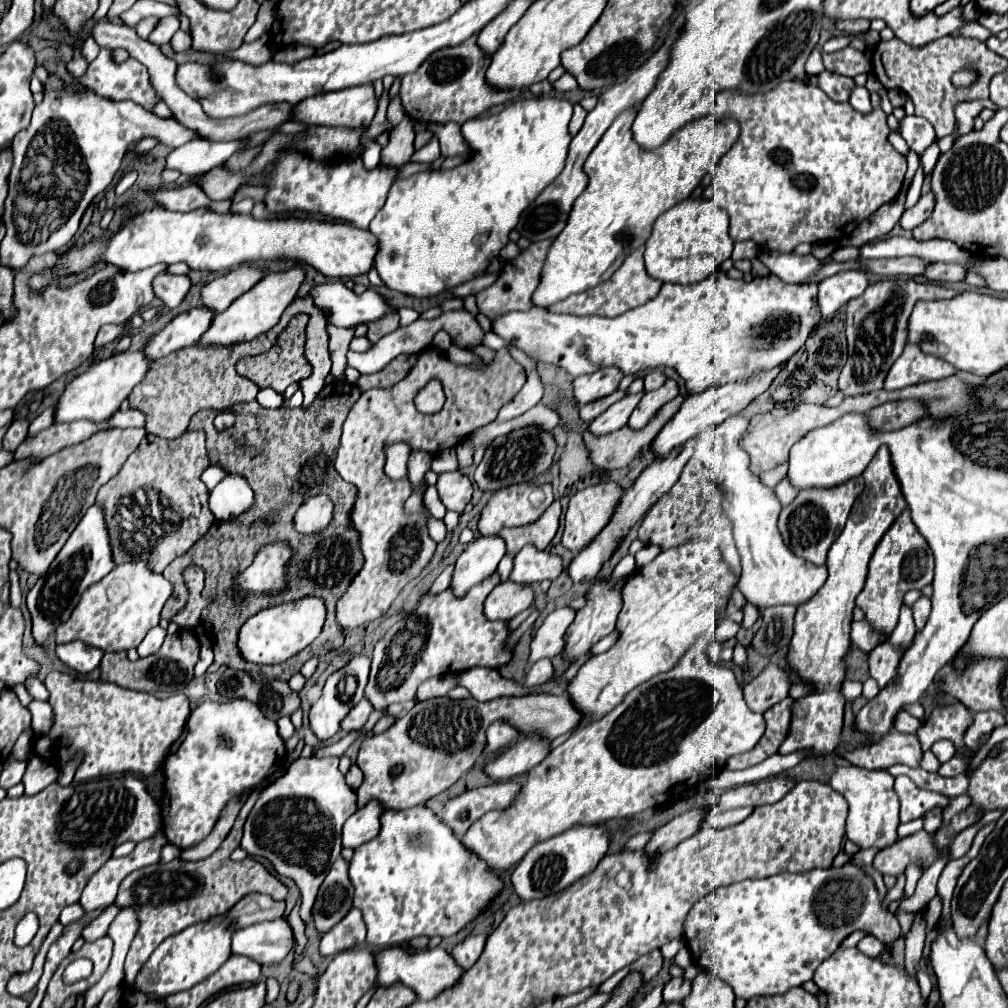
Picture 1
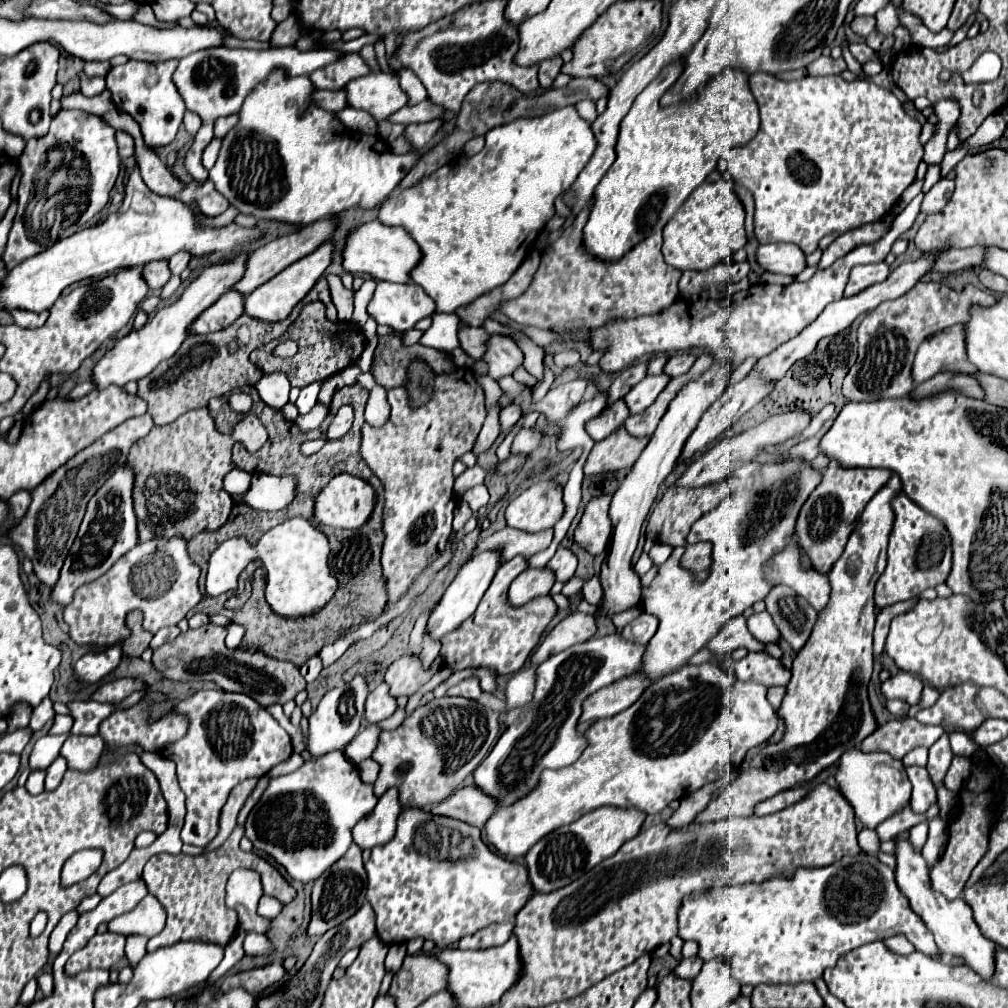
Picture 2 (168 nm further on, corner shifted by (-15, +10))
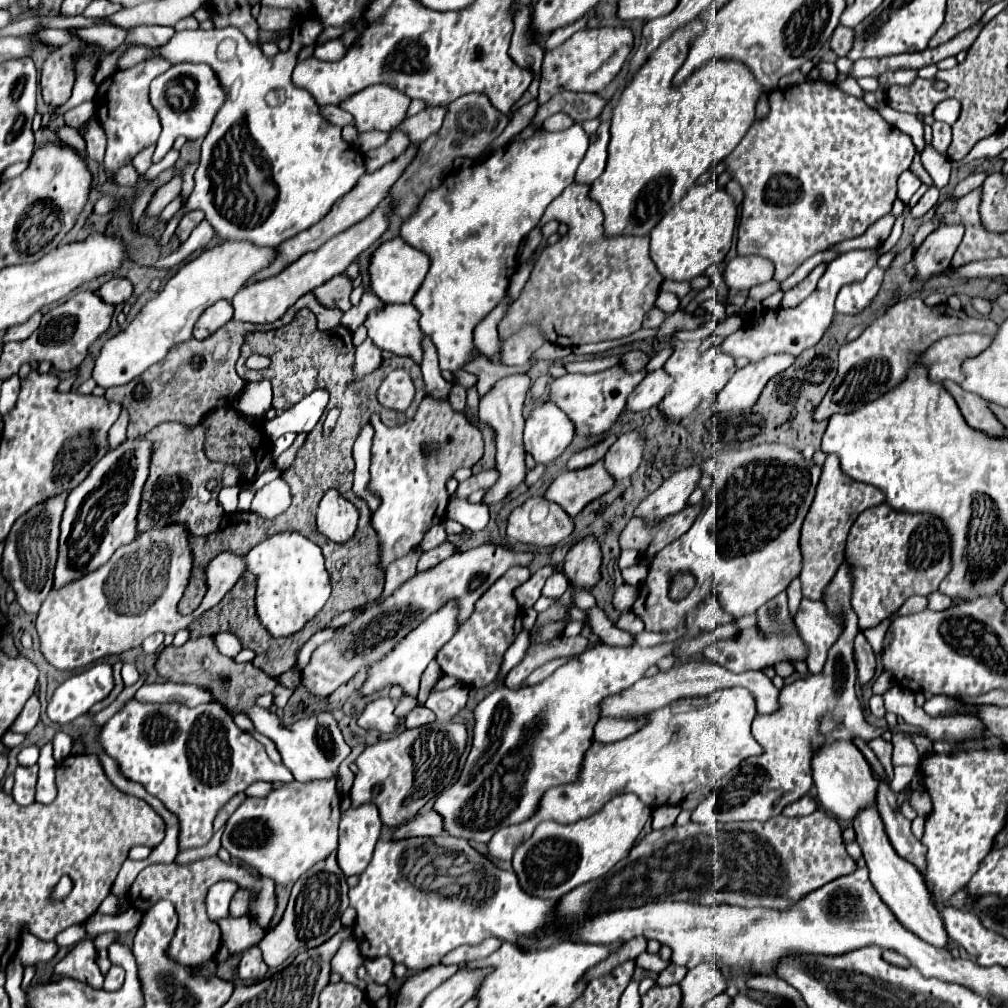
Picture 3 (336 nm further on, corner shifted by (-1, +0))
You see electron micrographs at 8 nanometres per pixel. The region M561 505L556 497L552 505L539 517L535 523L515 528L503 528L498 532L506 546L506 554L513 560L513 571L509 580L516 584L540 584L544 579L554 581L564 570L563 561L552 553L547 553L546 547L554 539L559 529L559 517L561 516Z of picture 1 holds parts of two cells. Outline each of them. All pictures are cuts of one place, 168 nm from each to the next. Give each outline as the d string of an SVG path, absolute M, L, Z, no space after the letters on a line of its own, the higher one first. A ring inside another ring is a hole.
M556 497L552 505L546 509L546 512L535 523L500 530L497 537L501 537L504 541L506 554L513 559L524 546L534 546L540 551L546 550L559 529L560 514L561 505L559 498Z
M524 546L512 560L513 571L509 580L516 584L540 584L544 579L554 581L564 570L560 556L534 546Z

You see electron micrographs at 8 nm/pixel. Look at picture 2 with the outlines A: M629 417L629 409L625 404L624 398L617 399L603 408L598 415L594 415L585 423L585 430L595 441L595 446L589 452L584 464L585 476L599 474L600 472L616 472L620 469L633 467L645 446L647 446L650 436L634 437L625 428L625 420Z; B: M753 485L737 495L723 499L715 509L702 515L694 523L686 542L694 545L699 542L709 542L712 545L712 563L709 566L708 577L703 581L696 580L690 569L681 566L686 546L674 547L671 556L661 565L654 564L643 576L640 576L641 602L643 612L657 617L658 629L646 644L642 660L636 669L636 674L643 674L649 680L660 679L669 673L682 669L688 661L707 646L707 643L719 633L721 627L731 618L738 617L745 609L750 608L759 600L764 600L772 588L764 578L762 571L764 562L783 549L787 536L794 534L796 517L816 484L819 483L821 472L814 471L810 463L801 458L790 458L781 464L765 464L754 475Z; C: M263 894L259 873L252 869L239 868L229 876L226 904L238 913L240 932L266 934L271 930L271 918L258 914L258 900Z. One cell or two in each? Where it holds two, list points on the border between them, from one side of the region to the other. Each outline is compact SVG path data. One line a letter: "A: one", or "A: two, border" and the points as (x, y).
A: two, border (624, 424), (621, 424), (615, 430), (612, 430), (595, 442)
B: one
C: one

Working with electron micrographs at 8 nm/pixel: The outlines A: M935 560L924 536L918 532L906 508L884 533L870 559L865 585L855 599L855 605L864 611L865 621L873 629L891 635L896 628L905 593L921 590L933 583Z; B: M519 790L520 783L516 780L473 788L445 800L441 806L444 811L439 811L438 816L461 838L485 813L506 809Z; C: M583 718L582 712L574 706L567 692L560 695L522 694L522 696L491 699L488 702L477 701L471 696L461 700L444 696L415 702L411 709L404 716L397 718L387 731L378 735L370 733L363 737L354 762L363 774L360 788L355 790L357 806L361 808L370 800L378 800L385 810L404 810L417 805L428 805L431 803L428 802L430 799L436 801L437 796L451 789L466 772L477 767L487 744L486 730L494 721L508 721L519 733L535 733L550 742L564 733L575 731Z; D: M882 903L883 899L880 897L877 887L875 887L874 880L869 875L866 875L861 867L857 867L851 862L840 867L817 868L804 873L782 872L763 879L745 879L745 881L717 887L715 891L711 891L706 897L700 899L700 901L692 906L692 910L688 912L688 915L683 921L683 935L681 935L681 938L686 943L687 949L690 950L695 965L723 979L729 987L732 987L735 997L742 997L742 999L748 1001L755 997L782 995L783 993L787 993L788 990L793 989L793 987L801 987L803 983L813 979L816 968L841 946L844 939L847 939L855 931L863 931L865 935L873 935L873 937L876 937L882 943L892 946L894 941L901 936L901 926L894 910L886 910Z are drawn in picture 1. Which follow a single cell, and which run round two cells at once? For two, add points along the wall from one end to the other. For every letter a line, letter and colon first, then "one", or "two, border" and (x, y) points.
A: one
B: one
C: one
D: one

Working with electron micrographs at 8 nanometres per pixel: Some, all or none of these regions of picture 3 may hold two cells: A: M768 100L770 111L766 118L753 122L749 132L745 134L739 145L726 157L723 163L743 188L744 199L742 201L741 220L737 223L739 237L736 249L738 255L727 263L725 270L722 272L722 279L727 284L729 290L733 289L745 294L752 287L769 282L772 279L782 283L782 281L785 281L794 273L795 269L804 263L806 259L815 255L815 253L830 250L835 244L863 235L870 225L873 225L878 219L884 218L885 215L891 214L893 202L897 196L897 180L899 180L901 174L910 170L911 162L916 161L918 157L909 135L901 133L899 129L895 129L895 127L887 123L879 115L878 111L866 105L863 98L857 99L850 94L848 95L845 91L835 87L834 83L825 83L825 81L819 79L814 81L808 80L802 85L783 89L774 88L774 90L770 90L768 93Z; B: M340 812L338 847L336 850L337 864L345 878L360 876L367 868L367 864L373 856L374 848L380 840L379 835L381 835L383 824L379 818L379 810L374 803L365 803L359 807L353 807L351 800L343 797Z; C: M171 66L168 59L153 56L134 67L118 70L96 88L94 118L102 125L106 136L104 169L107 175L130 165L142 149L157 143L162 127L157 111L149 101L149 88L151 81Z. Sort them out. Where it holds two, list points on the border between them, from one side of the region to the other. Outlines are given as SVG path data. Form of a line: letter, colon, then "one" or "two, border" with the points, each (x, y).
A: two, border (738, 254), (758, 254), (767, 258), (773, 265), (773, 278)
B: one
C: one

